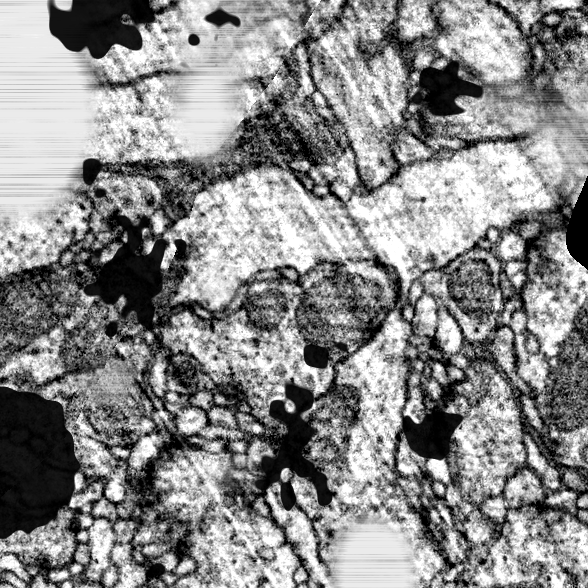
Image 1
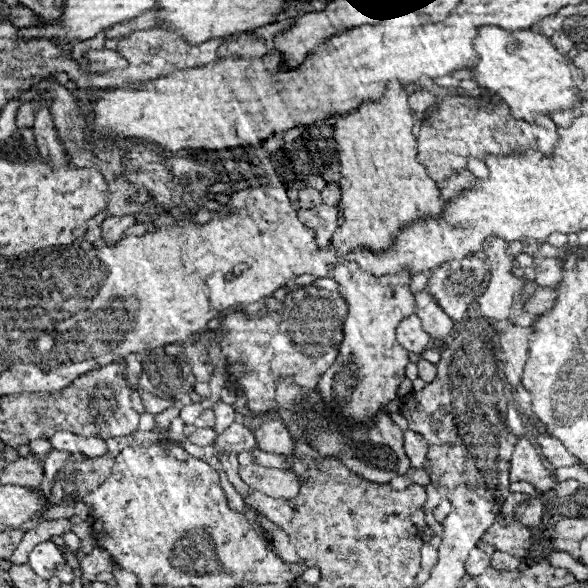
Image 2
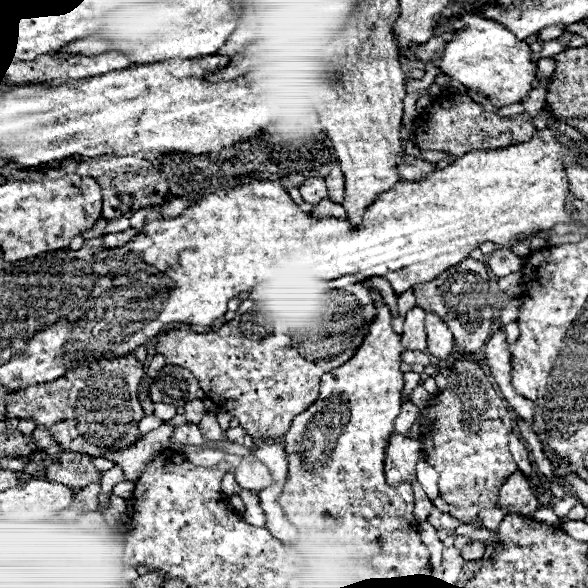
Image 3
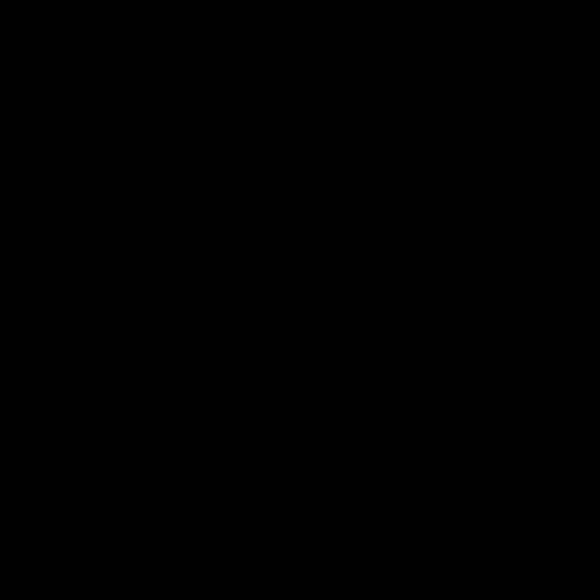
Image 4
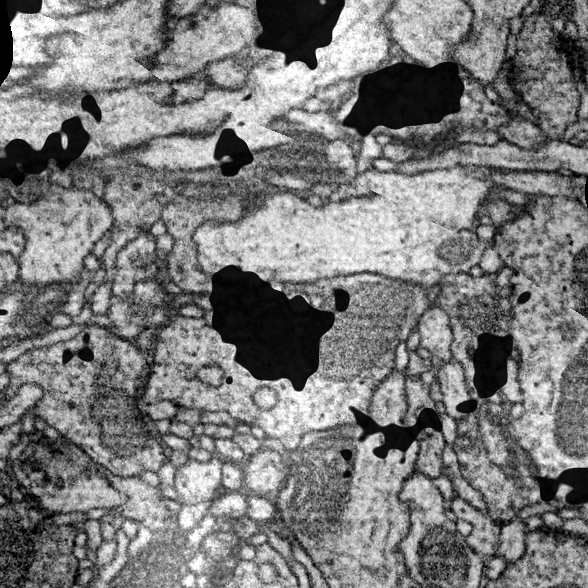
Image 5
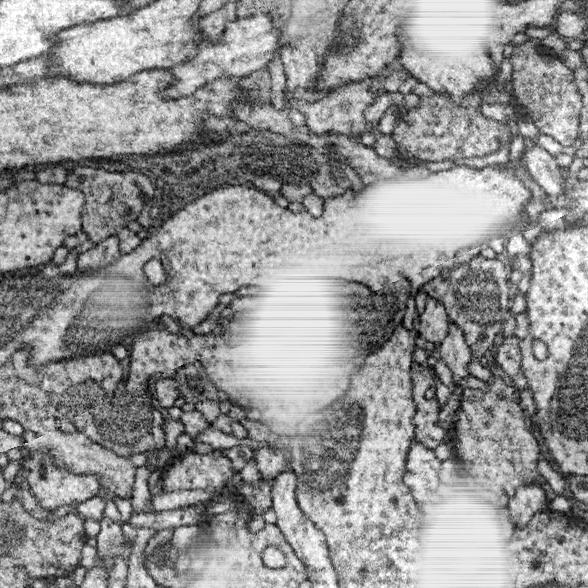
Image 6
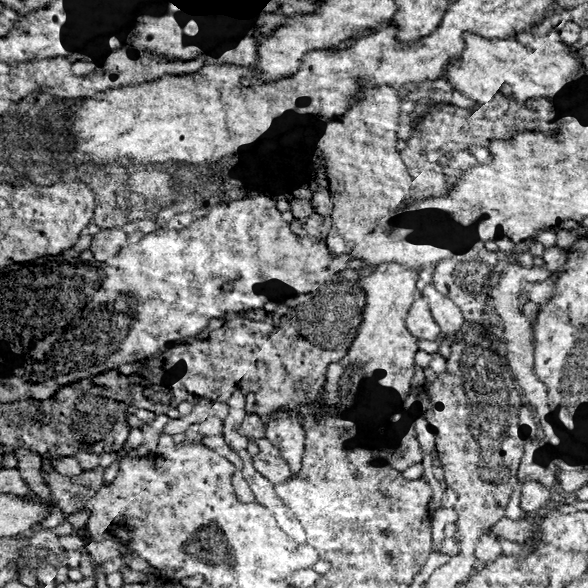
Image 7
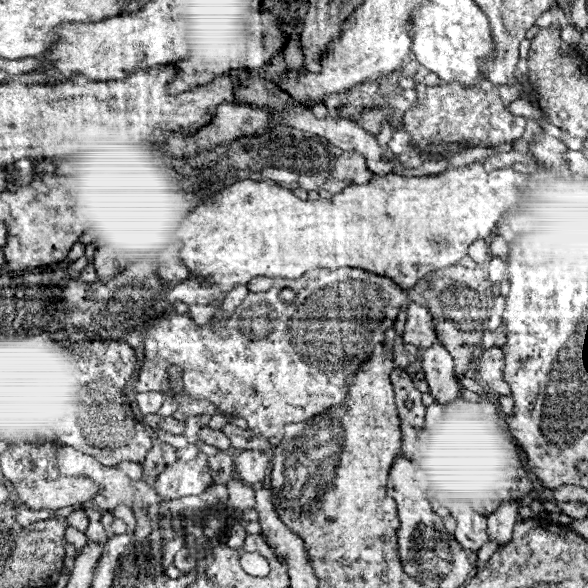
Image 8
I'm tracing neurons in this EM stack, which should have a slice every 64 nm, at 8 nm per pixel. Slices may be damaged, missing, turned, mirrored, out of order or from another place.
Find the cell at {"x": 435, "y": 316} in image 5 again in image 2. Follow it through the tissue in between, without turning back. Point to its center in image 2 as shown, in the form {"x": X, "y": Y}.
{"x": 412, "y": 336}

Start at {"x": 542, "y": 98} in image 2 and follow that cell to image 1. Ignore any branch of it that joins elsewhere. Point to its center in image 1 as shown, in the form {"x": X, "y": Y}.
{"x": 470, "y": 32}

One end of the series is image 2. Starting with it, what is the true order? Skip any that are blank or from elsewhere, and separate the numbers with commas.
2, 7, 3, 1, 6, 8, 5

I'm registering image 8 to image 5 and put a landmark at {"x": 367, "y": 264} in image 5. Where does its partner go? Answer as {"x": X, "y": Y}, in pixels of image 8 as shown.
{"x": 353, "y": 256}

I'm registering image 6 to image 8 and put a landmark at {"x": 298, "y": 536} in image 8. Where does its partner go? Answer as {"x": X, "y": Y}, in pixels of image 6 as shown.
{"x": 315, "y": 529}

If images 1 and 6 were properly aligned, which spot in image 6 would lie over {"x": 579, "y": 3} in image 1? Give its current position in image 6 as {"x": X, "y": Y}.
{"x": 553, "y": 23}

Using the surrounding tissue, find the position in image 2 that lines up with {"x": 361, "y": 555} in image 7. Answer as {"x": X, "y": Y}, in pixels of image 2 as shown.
{"x": 351, "y": 566}

